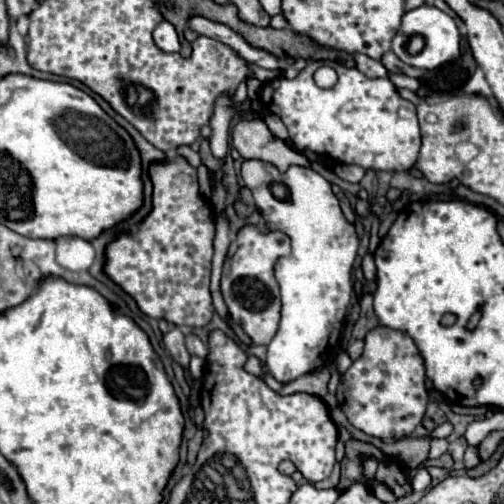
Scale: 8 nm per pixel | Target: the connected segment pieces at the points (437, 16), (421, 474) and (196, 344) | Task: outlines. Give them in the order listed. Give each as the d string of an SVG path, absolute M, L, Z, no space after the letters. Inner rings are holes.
M420 6L420 8L414 8L410 12L404 14L402 18L402 26L396 34L396 38L392 40L392 52L406 64L410 66L416 66L416 68L422 68L422 70L434 70L446 62L452 62L452 60L458 60L460 58L460 30L454 22L452 16L448 16L446 12L438 10L436 6ZM420 34L424 38L424 48L418 52L418 54L410 54L408 52L408 42L412 40L412 36Z
M418 468L416 476L412 478L412 488L414 488L414 492L422 492L422 490L426 490L430 486L430 482L432 482L432 478L430 478L428 470L426 468Z
M188 334L188 336L186 336L186 348L188 348L190 354L200 356L200 358L206 358L206 354L208 354L206 344L204 344L198 336L194 336L194 334Z

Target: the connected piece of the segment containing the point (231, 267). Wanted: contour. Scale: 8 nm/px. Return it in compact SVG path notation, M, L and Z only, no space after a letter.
M244 226L230 244L222 268L222 296L236 324L252 338L254 344L268 344L280 322L280 292L274 278L274 262L290 252L290 238L282 232L262 232L256 226Z

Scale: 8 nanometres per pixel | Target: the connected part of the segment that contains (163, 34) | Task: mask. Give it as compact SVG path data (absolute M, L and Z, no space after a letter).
M162 22L156 26L154 30L154 42L158 44L158 48L162 48L164 52L178 52L180 50L180 40L178 34L174 30L174 26L170 22Z

